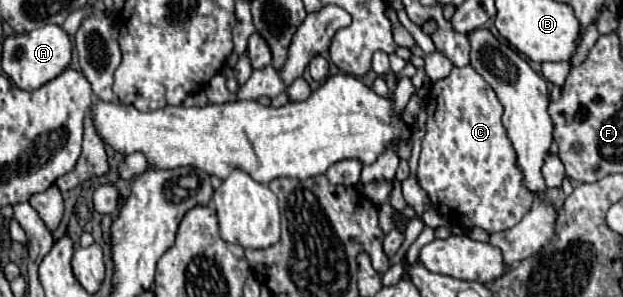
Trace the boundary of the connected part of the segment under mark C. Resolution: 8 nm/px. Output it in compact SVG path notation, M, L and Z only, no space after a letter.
M473 65L453 67L449 77L437 81L431 87L425 111L427 123L425 137L421 143L417 183L429 195L433 207L453 225L459 225L463 229L481 227L487 233L497 233L517 225L523 215L531 209L535 197L525 191L525 187L521 187L521 171L517 171L513 163L515 155L501 125L503 107L491 85L473 69Z

